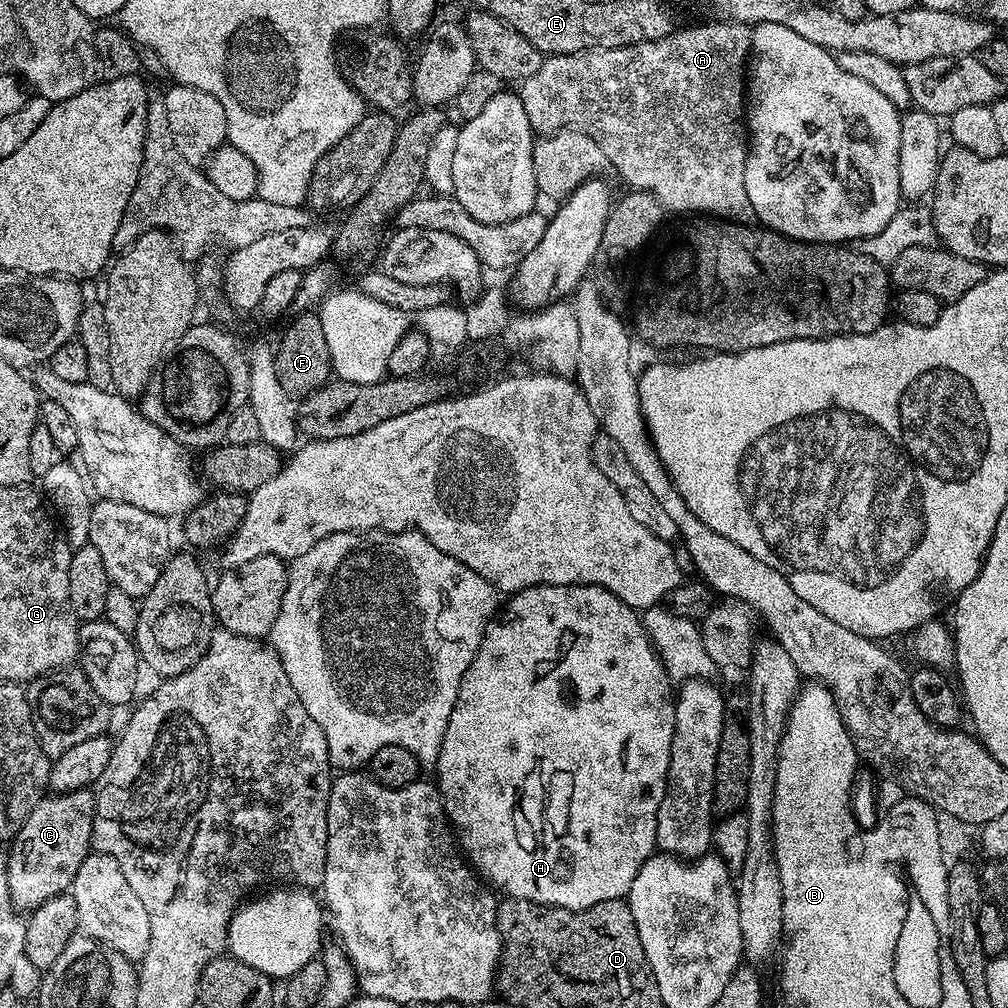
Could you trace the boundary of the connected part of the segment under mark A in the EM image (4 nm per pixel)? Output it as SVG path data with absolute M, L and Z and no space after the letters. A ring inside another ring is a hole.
M711 22L712 24L700 24L697 28L684 28L670 33L666 38L658 38L654 42L642 42L634 46L622 46L621 48L591 48L585 52L578 54L562 54L561 56L548 56L542 62L542 66L538 66L538 70L534 74L530 74L530 78L526 78L518 88L518 95L522 106L526 110L526 118L530 118L530 126L533 133L547 134L549 132L557 132L559 128L573 128L582 134L586 134L590 138L594 138L594 142L598 142L598 147L602 149L602 154L606 154L609 165L625 180L629 189L640 189L653 195L654 198L663 206L669 213L672 212L692 212L688 214L703 214L708 218L723 218L728 222L737 224L748 224L756 220L756 211L754 206L750 206L750 198L746 198L746 182L744 181L744 163L748 157L749 141L746 139L746 65L750 60L752 50L752 28L747 24L738 24L735 22Z

